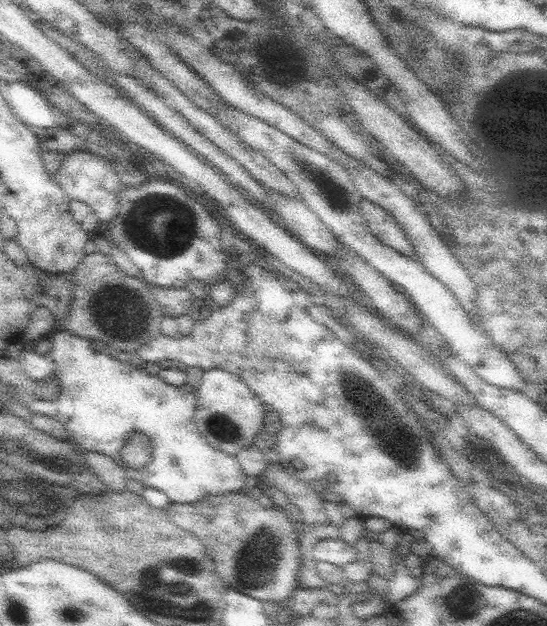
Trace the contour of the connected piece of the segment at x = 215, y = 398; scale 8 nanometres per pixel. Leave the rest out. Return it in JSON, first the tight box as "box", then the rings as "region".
{"box":[195,370,265,456],"region":[[[207,370],[201,378],[197,394],[195,422],[201,436],[215,448],[223,450],[227,456],[237,456],[241,450],[251,446],[259,432],[263,432],[263,414],[265,406],[249,390],[239,376],[233,376],[227,370]]]}

